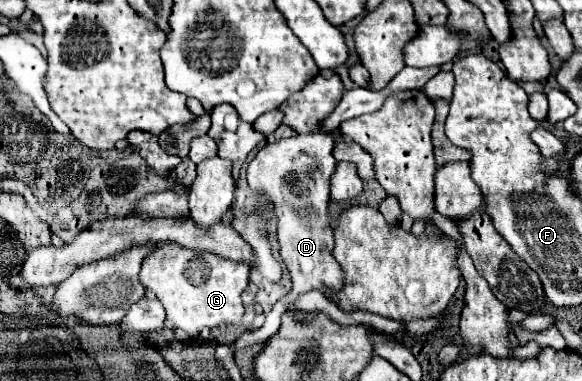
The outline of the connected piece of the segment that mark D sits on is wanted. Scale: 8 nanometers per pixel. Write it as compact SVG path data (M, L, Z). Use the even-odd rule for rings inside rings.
M438 65L424 67L424 69L404 67L400 71L400 75L396 75L392 85L388 85L388 91L372 93L368 89L356 87L356 89L344 93L338 107L320 123L320 133L294 135L294 137L282 139L278 143L266 145L250 161L250 165L248 165L250 189L260 195L266 195L272 201L272 211L278 217L280 257L290 271L292 291L274 305L274 309L266 317L266 323L258 331L244 333L236 339L234 351L248 347L248 345L254 345L254 343L264 343L264 339L270 339L280 329L278 319L282 317L286 305L290 301L294 301L298 295L302 295L310 289L318 289L318 291L340 289L344 283L344 273L340 271L340 265L336 263L336 259L330 253L334 239L332 239L332 227L330 227L330 217L328 217L328 201L330 201L328 179L332 177L332 173L336 169L336 161L332 159L332 147L336 141L332 139L332 133L338 129L340 121L380 109L384 95L388 95L392 91L422 89L438 73L440 73Z

